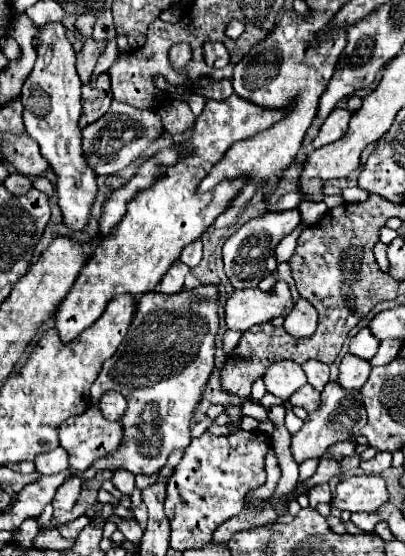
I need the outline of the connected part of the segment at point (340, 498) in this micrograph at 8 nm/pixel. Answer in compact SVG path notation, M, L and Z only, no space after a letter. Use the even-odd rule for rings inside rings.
M380 475L348 477L336 485L332 505L348 511L376 511L388 501L388 487Z

